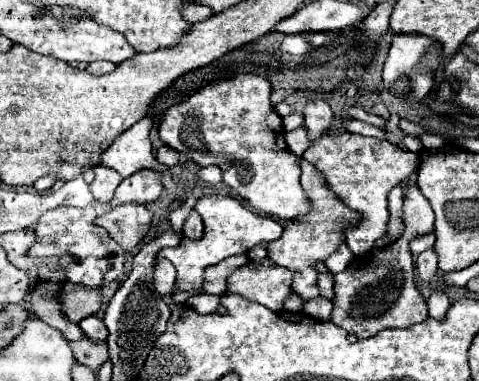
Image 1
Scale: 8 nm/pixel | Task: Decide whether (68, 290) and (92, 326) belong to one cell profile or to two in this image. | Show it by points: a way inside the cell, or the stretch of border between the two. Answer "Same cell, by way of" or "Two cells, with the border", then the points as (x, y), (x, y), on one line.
Two cells, with the border (78, 324), (82, 319), (85, 319), (86, 317), (92, 315), (96, 315)

